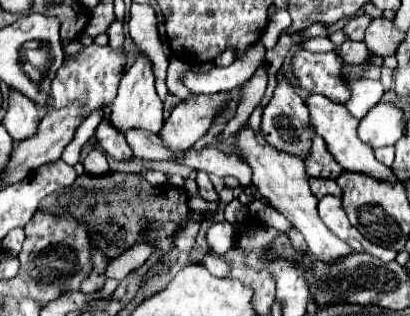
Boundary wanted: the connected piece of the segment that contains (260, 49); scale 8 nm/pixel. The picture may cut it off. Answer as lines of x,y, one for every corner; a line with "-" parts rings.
256,40
252,48
248,48
242,56
238,56
230,66
226,68
210,68
208,72
196,72
192,66
186,70
182,76
184,86
192,94
216,94
216,92
226,92
242,86
252,78
252,74
264,64
264,44
262,40

